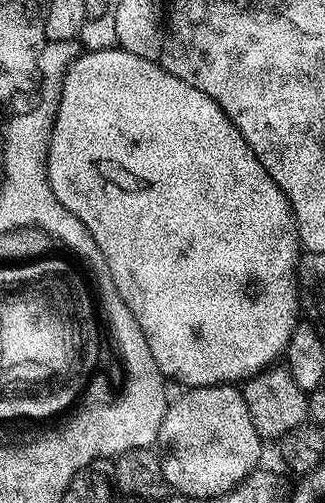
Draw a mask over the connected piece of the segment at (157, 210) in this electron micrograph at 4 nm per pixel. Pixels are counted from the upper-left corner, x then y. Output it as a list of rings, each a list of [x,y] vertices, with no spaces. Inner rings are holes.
[[[120,47],[98,53],[82,52],[65,72],[61,102],[49,140],[49,182],[51,191],[55,191],[55,199],[85,224],[99,251],[103,251],[115,287],[139,321],[164,378],[170,382],[178,381],[183,385],[181,387],[189,389],[241,383],[272,366],[276,362],[273,360],[284,354],[291,331],[295,331],[299,320],[297,222],[293,220],[289,200],[283,191],[279,191],[271,175],[267,175],[247,139],[243,139],[215,99],[203,95],[203,91],[195,91],[191,83],[183,83],[183,79],[168,73],[157,61],[136,57]]]

